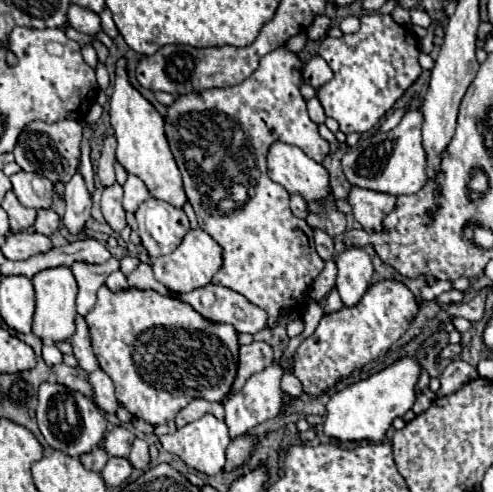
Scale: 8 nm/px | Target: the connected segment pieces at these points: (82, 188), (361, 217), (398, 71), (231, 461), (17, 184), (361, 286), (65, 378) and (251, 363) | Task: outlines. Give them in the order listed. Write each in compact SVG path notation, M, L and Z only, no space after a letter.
M75 172L73 178L67 182L65 186L65 204L67 204L67 212L63 216L63 224L77 234L79 230L83 230L85 222L89 220L89 212L91 212L91 196L87 192L87 184L81 176L81 172Z
M351 188L349 204L353 208L353 214L357 222L367 232L383 232L383 218L393 212L397 198L391 194L371 192L363 188Z
M379 12L363 14L359 20L359 32L343 34L341 38L327 36L319 46L319 56L331 66L333 78L317 90L317 98L325 114L335 118L345 134L371 130L421 74L417 62L419 42L407 28Z
M239 436L239 438L233 438L229 448L227 448L227 464L225 464L225 470L231 472L235 468L239 468L251 454L251 450L255 448L257 440L255 438L249 438L249 436Z
M17 172L11 176L13 192L27 208L49 208L53 202L53 182L35 172Z
M347 248L335 260L337 272L337 290L345 306L357 306L363 294L367 292L373 276L373 264L369 254L363 248Z
M59 364L59 366L53 366L53 372L57 374L57 382L61 382L67 388L71 388L75 392L81 392L83 396L93 400L93 388L89 384L89 374L85 370L71 368L67 364Z
M251 342L249 346L241 346L239 350L239 368L237 368L237 380L233 384L233 392L241 390L243 384L249 380L251 374L261 372L273 362L273 350L267 342Z

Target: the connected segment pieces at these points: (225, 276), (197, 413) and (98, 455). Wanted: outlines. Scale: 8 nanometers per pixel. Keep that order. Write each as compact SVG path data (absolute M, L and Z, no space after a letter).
M281 46L259 60L259 68L239 86L211 88L179 96L165 116L165 136L175 162L183 174L185 194L197 214L201 230L205 230L223 250L223 264L213 276L213 284L227 286L263 308L271 316L269 328L277 324L279 312L297 310L309 284L323 270L323 260L315 252L313 230L289 210L289 194L267 176L267 152L273 142L298 146L315 162L323 162L329 154L329 142L319 136L317 124L309 118L305 100L299 92L301 60L295 52Z
M191 400L183 410L177 412L175 416L175 424L181 428L193 420L199 420L203 414L213 414L217 420L223 420L225 412L223 406L219 402L209 402L209 400Z
M93 448L91 452L87 452L87 454L83 454L83 456L79 456L79 460L81 460L81 464L87 468L87 470L93 470L93 472L101 472L103 470L103 466L107 464L107 452L105 450L101 450L101 448Z

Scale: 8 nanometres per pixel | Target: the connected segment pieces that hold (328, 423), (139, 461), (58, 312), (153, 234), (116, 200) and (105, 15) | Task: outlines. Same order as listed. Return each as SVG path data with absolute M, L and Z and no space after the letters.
M401 358L393 366L361 380L345 390L333 394L327 402L327 416L325 416L325 436L337 440L351 440L351 442L381 442L391 428L397 416L403 416L411 410L415 402L415 384L421 372L421 364L415 358Z
M137 438L133 442L133 450L129 454L129 462L133 468L139 468L139 470L147 470L149 468L149 446L145 440Z
M49 268L33 276L35 296L37 296L37 310L32 324L32 332L41 340L51 342L65 342L75 334L75 298L77 298L77 282L69 268Z
M149 198L135 212L141 244L151 258L173 252L189 230L189 220L181 208Z
M113 184L111 188L105 188L103 198L101 198L101 212L107 220L107 224L115 232L121 232L127 226L125 210L121 206L121 198L123 198L123 188L119 184Z
M105 8L99 16L101 16L101 26L103 26L103 32L105 32L105 34L109 34L111 38L115 38L115 36L117 36L117 28L115 28L115 22L113 22L113 18L111 18L111 12Z

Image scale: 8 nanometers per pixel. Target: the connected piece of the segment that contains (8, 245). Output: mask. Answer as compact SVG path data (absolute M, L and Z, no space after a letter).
M33 230L11 234L1 248L3 256L9 260L27 260L27 258L31 258L35 254L43 254L47 250L51 250L51 240Z

